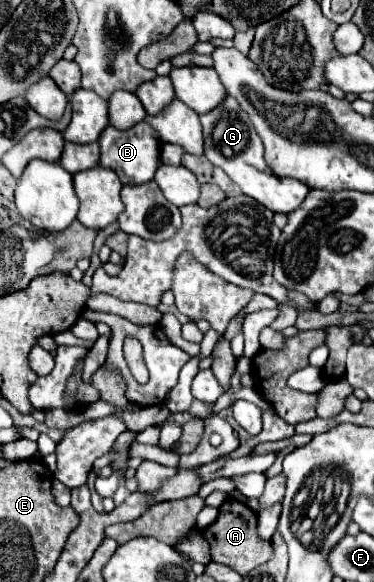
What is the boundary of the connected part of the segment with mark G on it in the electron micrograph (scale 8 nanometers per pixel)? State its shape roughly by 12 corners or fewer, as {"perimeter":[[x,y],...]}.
{"perimeter":[[227,95],[199,117],[205,157],[273,213],[295,211],[303,181],[275,177],[249,115]]}

